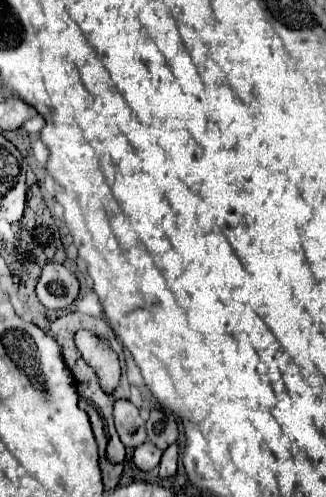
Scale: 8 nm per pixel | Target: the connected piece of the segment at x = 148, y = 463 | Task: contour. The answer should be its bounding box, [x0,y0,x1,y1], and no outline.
[134,441,162,471]

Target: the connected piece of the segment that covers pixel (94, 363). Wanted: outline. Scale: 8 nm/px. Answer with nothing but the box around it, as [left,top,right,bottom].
[76,331,120,391]

